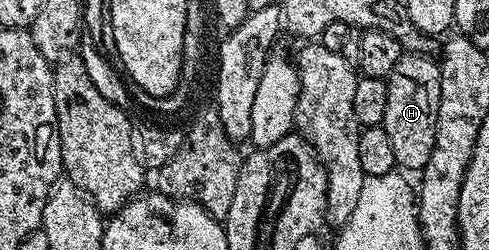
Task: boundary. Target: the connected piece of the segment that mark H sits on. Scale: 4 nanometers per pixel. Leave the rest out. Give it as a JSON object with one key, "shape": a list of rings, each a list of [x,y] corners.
{"shape":[[[403,53],[399,61],[395,61],[395,69],[391,69],[387,82],[387,113],[383,126],[391,140],[397,167],[405,173],[419,173],[427,161],[431,161],[431,149],[435,149],[441,68],[436,58],[420,53]]]}

